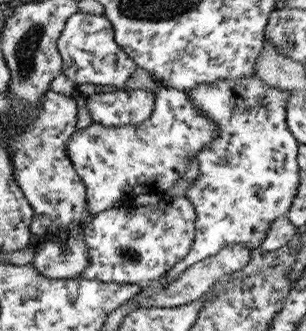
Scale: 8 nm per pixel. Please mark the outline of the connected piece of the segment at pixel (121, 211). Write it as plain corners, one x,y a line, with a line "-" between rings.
161,195
155,205
148,207
117,205
94,214
84,229
84,240
89,247
89,266
81,273
80,279
122,285
144,285
160,280
191,250
196,218
196,210
185,195

